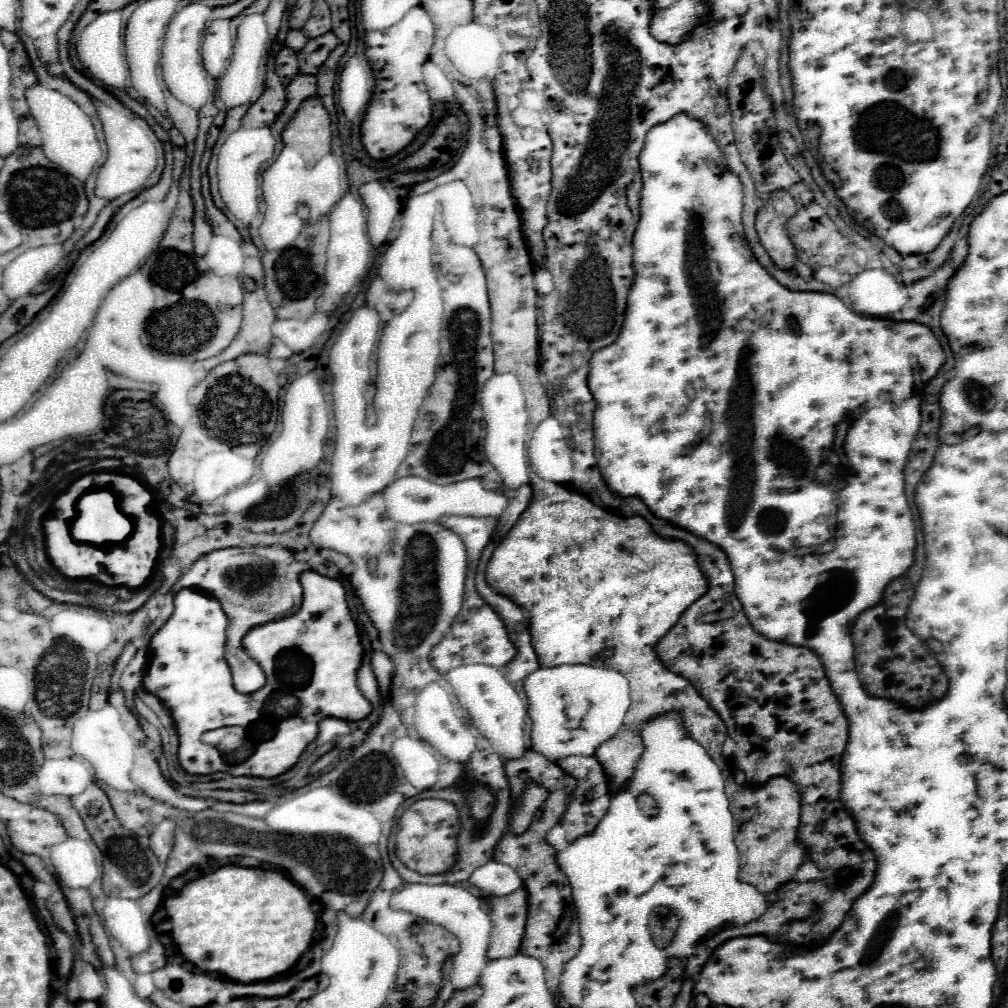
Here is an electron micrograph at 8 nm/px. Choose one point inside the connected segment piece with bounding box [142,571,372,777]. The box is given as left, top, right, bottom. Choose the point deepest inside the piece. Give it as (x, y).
(310, 659)

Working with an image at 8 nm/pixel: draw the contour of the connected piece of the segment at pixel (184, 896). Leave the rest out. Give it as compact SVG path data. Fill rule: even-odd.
M224 865L186 883L178 895L164 901L164 907L172 921L170 937L180 953L200 971L220 973L240 983L266 981L278 973L288 971L308 949L316 929L316 915L310 909L310 901L304 889L286 875L268 869Z

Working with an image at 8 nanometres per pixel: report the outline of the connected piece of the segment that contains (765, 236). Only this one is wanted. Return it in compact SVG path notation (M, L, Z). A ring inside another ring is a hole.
M784 189L772 191L770 199L766 199L766 203L756 213L756 233L760 243L768 251L774 265L784 271L796 269L798 263L796 247L786 231L786 223L794 213L796 203Z

